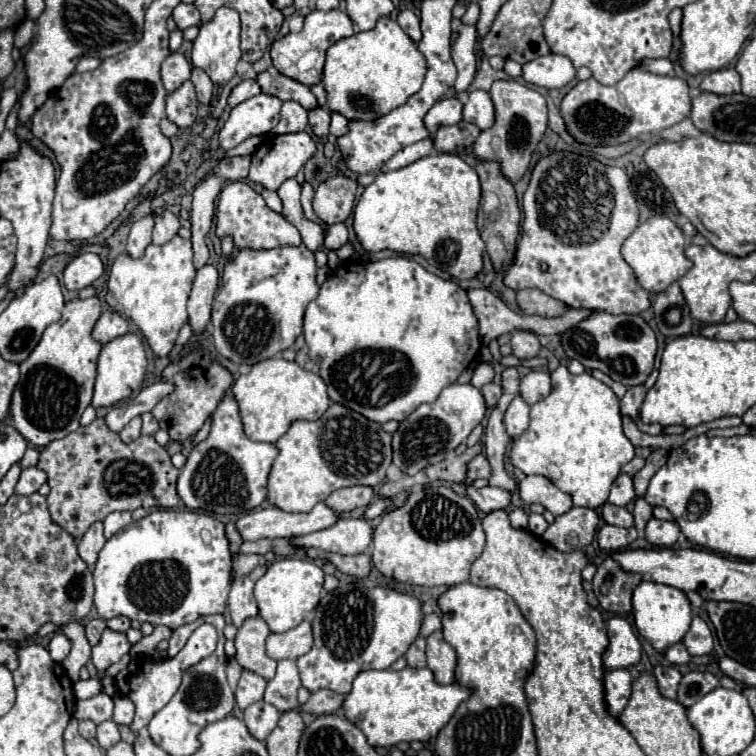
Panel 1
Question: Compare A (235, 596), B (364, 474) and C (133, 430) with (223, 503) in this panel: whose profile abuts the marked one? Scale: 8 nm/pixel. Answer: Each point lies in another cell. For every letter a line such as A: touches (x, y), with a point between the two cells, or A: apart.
A: apart
B: touches (270, 469)
C: apart

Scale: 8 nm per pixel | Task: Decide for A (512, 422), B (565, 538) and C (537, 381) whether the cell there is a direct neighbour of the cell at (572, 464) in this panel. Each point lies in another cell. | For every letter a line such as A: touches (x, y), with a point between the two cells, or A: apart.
A: touches (527, 426)
B: touches (586, 507)
C: touches (548, 393)

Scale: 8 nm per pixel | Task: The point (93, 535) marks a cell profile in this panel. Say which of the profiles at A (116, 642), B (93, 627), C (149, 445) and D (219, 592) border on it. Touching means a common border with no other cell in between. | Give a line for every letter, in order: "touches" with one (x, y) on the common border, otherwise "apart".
A: apart
B: apart
C: touches (88, 527)
D: touches (98, 553)

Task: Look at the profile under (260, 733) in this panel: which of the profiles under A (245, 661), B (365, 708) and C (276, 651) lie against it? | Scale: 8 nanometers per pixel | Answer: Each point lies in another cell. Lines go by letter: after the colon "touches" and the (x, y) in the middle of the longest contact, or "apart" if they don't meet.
A: apart
B: apart
C: apart

